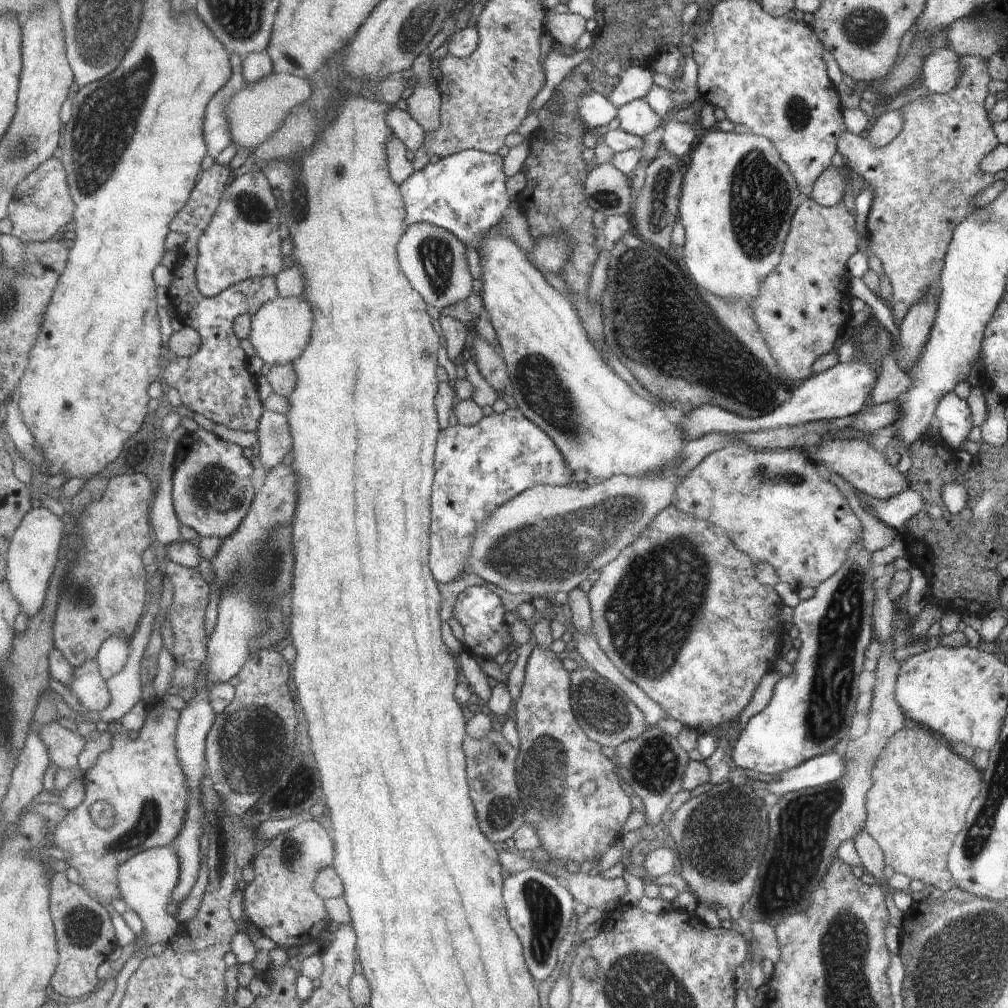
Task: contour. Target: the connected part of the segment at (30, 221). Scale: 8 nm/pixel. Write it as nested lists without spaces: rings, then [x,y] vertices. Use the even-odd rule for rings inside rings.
[[[52,158],[44,161],[40,169],[22,186],[19,197],[12,205],[12,214],[9,218],[13,223],[13,235],[25,242],[49,242],[70,227],[73,227],[76,218],[76,198],[72,194],[71,179],[68,168],[64,166],[62,158]]]

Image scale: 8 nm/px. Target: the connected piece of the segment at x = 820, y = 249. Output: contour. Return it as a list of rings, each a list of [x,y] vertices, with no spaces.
[[[806,197],[798,206],[796,214],[794,214],[794,217],[792,218],[792,223],[788,235],[786,236],[778,265],[770,272],[770,274],[768,274],[768,276],[766,276],[766,278],[764,278],[764,280],[762,280],[758,295],[754,299],[749,300],[758,331],[764,338],[765,344],[767,345],[775,364],[780,369],[785,371],[785,378],[787,381],[806,381],[809,377],[811,377],[811,367],[813,366],[814,362],[820,356],[832,353],[836,340],[838,340],[838,337],[841,336],[841,331],[851,323],[854,314],[852,313],[853,297],[849,292],[849,287],[850,280],[852,280],[853,277],[852,274],[850,274],[850,270],[847,269],[847,263],[850,259],[850,256],[853,256],[857,251],[860,250],[860,241],[860,226],[856,226],[856,214],[854,211],[848,210],[848,206],[844,206],[842,202],[839,205],[832,207],[822,207],[818,203],[813,202],[809,197]]]

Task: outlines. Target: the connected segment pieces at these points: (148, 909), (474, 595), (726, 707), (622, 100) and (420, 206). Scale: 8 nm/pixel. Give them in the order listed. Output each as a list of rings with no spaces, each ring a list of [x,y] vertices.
[[[174,845],[157,847],[132,857],[131,861],[120,866],[119,880],[123,892],[123,900],[133,909],[145,924],[145,943],[139,949],[133,949],[133,957],[118,975],[118,990],[122,993],[129,987],[132,976],[142,967],[144,960],[149,958],[154,944],[170,945],[180,936],[181,926],[175,916],[168,911],[176,890],[180,885],[183,864],[179,852]]]
[[[484,586],[464,587],[463,592],[454,604],[454,618],[462,624],[464,632],[463,650],[472,658],[494,660],[506,647],[512,646],[510,625],[504,624],[504,604],[499,596]]]
[[[669,505],[635,542],[620,552],[615,561],[608,562],[608,565],[600,570],[598,580],[593,582],[590,592],[587,593],[592,610],[592,633],[602,652],[610,658],[610,662],[628,678],[628,681],[634,682],[638,688],[642,688],[642,692],[646,692],[650,698],[658,702],[658,706],[662,706],[668,712],[670,719],[680,721],[683,726],[692,728],[697,733],[710,732],[716,726],[738,720],[743,710],[747,706],[752,706],[752,702],[756,702],[756,690],[764,686],[764,678],[768,678],[768,674],[774,672],[776,661],[781,658],[780,640],[782,634],[787,632],[780,627],[780,614],[784,614],[784,606],[788,606],[788,602],[784,602],[784,598],[780,597],[780,590],[776,590],[776,586],[758,584],[754,574],[756,572],[751,556],[739,550],[732,542],[731,536],[720,530],[720,526],[712,526],[712,522],[708,520],[694,518],[692,514],[684,514],[684,510]]]
[[[628,67],[618,76],[614,91],[608,100],[619,109],[630,101],[643,99],[654,84],[653,73],[652,67]]]
[[[466,149],[450,157],[442,157],[434,164],[428,163],[424,168],[414,170],[413,174],[402,182],[399,190],[403,192],[404,202],[407,203],[408,225],[431,223],[454,234],[465,246],[471,245],[478,253],[483,248],[487,234],[500,223],[502,212],[508,206],[502,158],[498,153],[490,154],[476,149]]]

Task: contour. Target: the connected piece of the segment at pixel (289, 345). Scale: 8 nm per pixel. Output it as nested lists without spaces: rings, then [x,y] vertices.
[[[276,296],[272,302],[268,302],[257,313],[251,315],[249,340],[254,356],[260,358],[263,363],[271,364],[272,367],[292,364],[299,360],[311,342],[315,324],[312,314],[312,308],[304,296]]]

